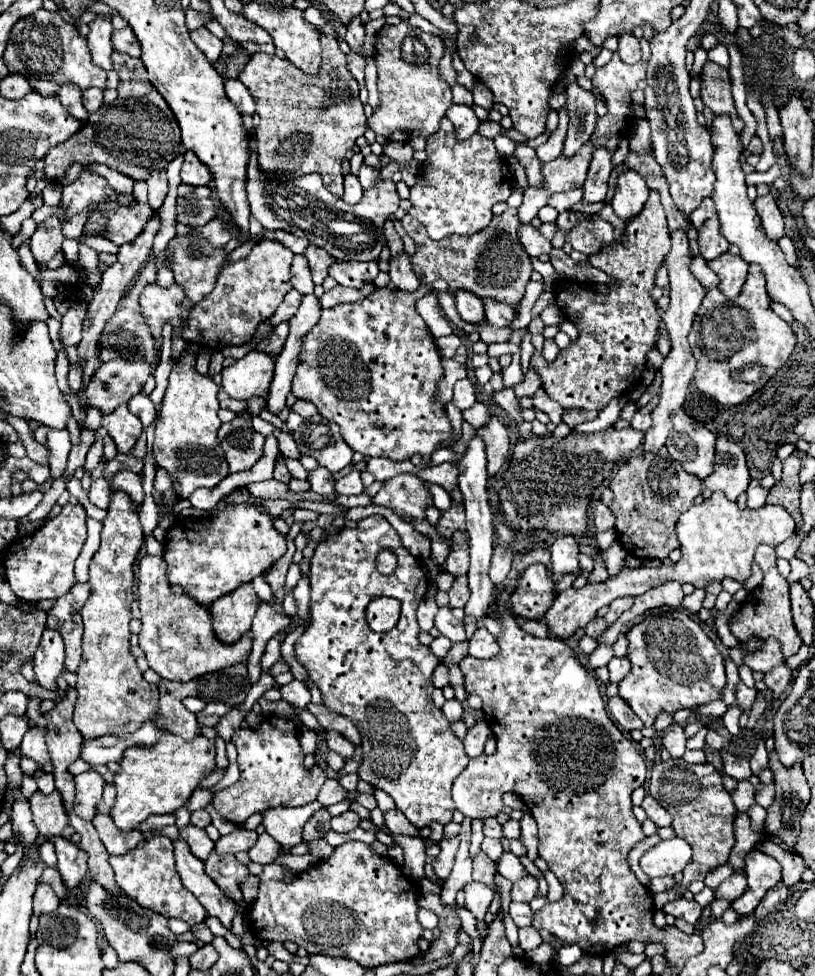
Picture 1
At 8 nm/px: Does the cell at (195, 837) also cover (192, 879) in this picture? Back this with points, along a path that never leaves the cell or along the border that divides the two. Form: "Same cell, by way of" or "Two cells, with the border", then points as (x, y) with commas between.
Two cells, with the border (180, 837), (183, 840), (185, 840), (185, 842), (189, 845), (191, 852), (195, 856), (197, 856), (198, 859), (205, 861)

